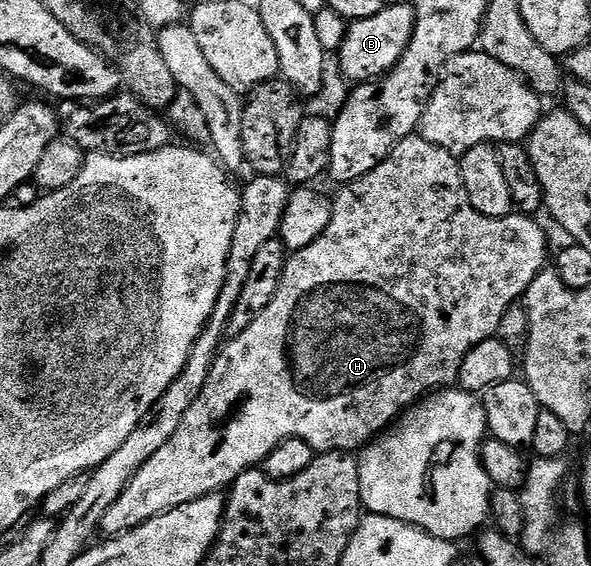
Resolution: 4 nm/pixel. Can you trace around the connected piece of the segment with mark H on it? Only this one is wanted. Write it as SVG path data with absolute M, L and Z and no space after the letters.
M415 134L404 138L396 145L388 154L388 158L384 158L375 168L368 174L364 174L358 180L354 180L351 184L339 187L337 189L338 197L333 197L332 203L332 218L328 222L328 230L324 230L324 234L320 234L320 238L316 238L316 242L312 242L312 246L304 246L304 250L293 253L286 261L286 269L278 283L276 290L276 298L272 298L272 302L268 302L268 310L264 310L256 318L256 322L252 322L252 326L248 326L248 330L244 330L244 334L227 339L222 347L218 350L218 357L214 360L212 370L208 374L208 382L204 382L204 390L200 390L200 398L196 398L196 402L192 402L192 410L188 410L188 414L184 414L184 422L180 422L180 427L176 430L176 434L172 434L172 438L168 438L168 442L164 442L164 446L160 446L160 450L156 450L156 454L152 454L152 458L148 458L148 462L144 462L144 466L140 466L140 470L136 470L136 474L132 478L132 482L128 482L128 486L124 490L124 494L120 494L120 498L116 498L116 502L112 502L112 506L108 509L108 514L104 514L100 525L100 532L103 537L113 538L122 535L123 532L131 532L136 526L140 526L145 520L151 520L154 516L164 514L168 510L176 510L176 506L184 506L188 502L196 502L196 498L204 498L213 492L222 492L227 486L233 484L236 477L242 472L246 472L249 468L257 468L261 465L264 458L268 458L268 454L280 446L282 440L292 438L300 438L304 442L308 442L308 446L314 448L315 453L323 452L354 452L361 450L371 443L379 434L387 431L403 415L404 410L411 406L417 405L427 394L433 393L435 390L445 390L451 386L457 385L458 375L460 374L460 366L464 362L464 358L476 346L480 346L480 342L485 340L495 339L498 335L498 327L500 326L500 318L504 318L504 310L508 310L508 306L519 303L525 297L528 286L532 286L532 282L542 273L543 268L547 267L546 260L546 232L537 223L537 219L523 216L521 214L511 214L509 216L501 216L500 218L488 218L484 214L480 214L480 210L476 210L470 204L468 198L468 190L464 190L464 178L462 177L462 165L459 157L454 156L448 150L444 150L440 146L432 146L432 142L428 142L420 134Z

